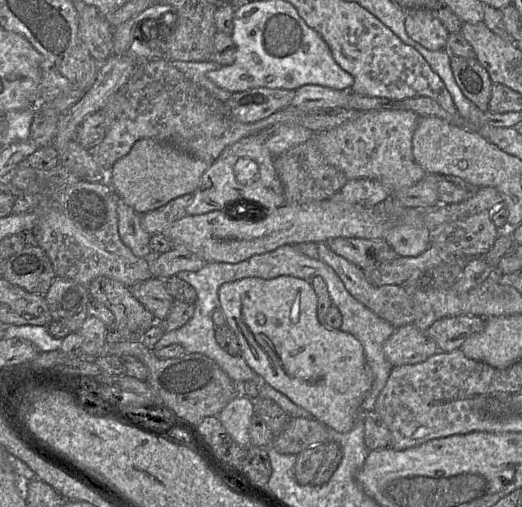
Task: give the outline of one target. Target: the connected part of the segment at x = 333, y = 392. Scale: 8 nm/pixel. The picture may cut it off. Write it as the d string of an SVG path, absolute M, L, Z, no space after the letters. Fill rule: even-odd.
M288 275L273 279L247 277L222 284L218 289L218 297L226 325L237 337L240 356L262 381L286 395L314 419L335 431L349 432L371 388L372 372L366 364L363 345L356 337L320 322L317 313L317 296L310 282Z

